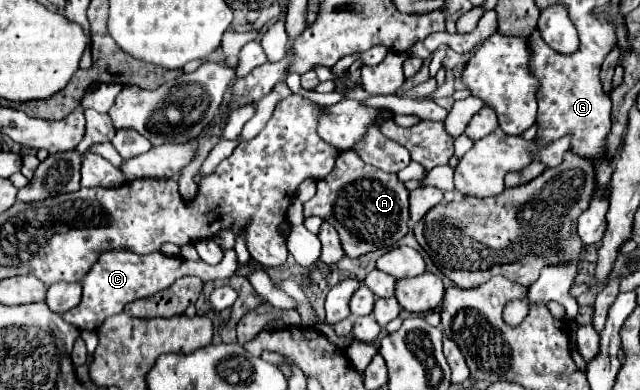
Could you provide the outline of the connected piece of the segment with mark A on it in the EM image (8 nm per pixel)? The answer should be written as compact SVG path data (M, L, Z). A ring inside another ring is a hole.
M345 151L337 157L335 169L325 179L317 181L317 193L303 205L303 213L305 217L317 215L331 223L341 237L345 255L355 259L369 251L391 247L401 237L405 237L409 221L407 197L407 189L397 179L397 175L363 163L355 151Z

